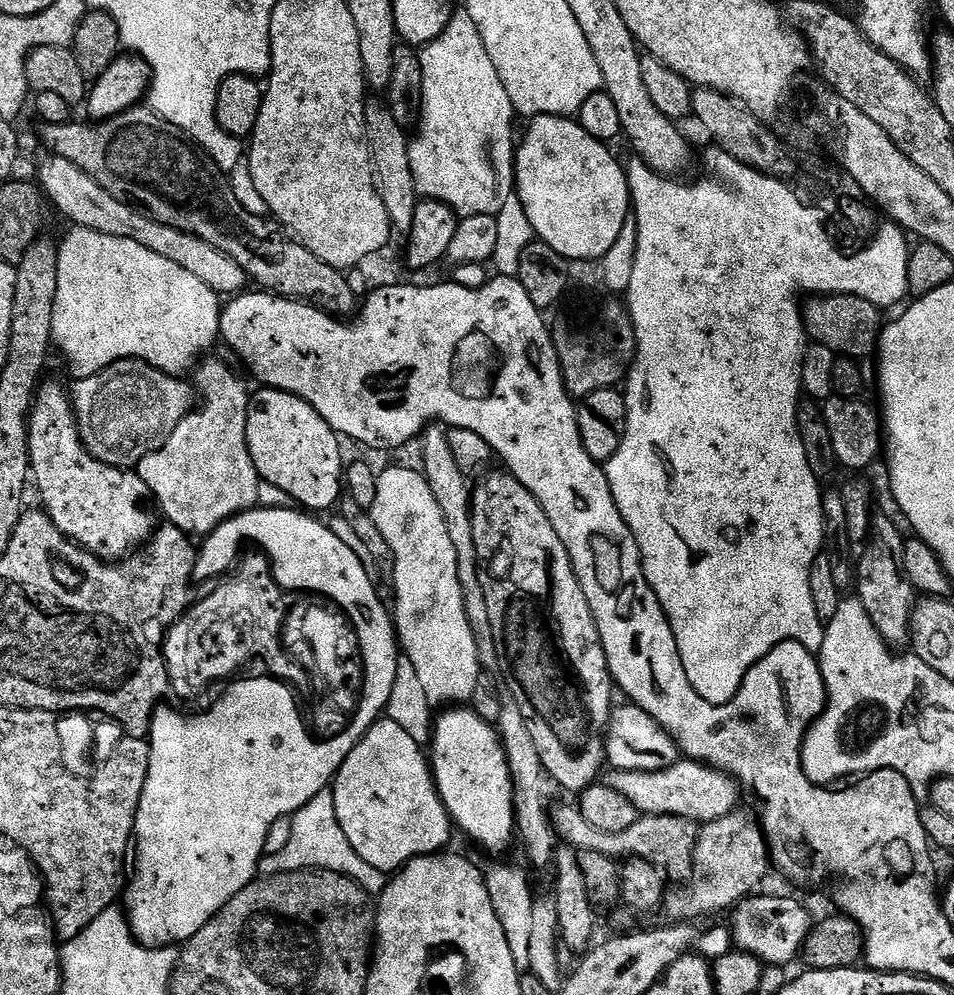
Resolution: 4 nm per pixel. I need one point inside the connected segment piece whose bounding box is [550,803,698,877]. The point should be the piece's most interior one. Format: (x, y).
(668, 842)

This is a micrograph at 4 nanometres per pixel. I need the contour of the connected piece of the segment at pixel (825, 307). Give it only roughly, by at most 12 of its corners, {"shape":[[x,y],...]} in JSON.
{"shape":[[816,294],[807,339],[841,357],[877,351],[881,309],[866,298]]}

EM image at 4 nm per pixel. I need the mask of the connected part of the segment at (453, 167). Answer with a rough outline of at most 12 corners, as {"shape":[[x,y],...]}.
{"shape":[[467,10],[419,49],[417,193],[514,195],[512,103]]}

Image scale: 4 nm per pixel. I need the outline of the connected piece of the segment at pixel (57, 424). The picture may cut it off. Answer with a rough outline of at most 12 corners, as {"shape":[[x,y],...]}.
{"shape":[[67,387],[28,418],[31,479],[73,544],[119,562],[151,538],[139,471],[84,448]]}

